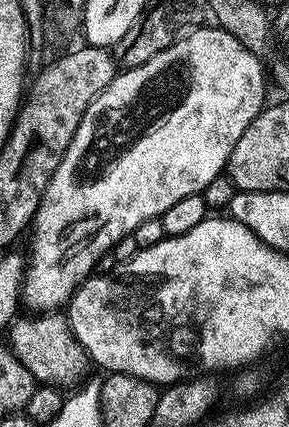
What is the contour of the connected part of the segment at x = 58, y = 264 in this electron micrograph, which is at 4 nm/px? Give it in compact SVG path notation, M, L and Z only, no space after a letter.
M196 27L190 30L190 32L188 32L186 35L180 36L179 40L174 41L165 51L161 51L157 55L153 55L153 59L149 59L145 63L141 63L132 69L123 69L122 71L116 72L115 78L113 78L109 83L109 87L105 87L101 91L101 95L97 95L97 99L93 99L89 103L89 107L85 111L85 115L81 119L81 123L77 127L77 131L73 135L73 139L65 151L65 155L61 159L61 163L57 167L57 171L53 176L51 176L51 181L47 185L46 191L43 193L43 201L41 204L39 204L39 209L37 212L35 212L35 219L33 222L33 230L35 229L35 242L33 242L31 245L31 253L29 252L29 262L27 264L27 274L23 278L22 300L26 302L26 304L28 301L29 304L36 305L36 307L39 308L36 310L39 311L55 311L58 310L61 306L64 306L67 301L70 300L72 293L75 292L79 285L81 285L84 281L87 280L88 277L92 276L92 274L96 272L95 264L97 264L98 261L102 259L103 253L110 254L112 250L114 250L116 243L121 239L132 236L132 234L134 234L135 228L137 228L141 223L145 223L145 219L153 219L154 217L162 218L163 213L165 211L169 211L169 207L173 207L173 203L177 203L177 199L185 199L185 195L203 193L206 186L213 183L215 178L218 178L220 174L226 170L227 160L230 157L230 153L234 149L234 145L239 139L241 139L242 133L247 127L249 127L255 117L258 116L258 114L265 108L265 102L267 101L265 100L267 97L267 77L265 74L263 74L262 63L259 62L262 60L260 60L256 54L250 53L249 50L245 48L245 46L236 44L235 40L233 39L233 35L229 35L226 33L226 31L224 31L224 29L220 29L218 27L210 27L211 29L207 28L208 27Z

